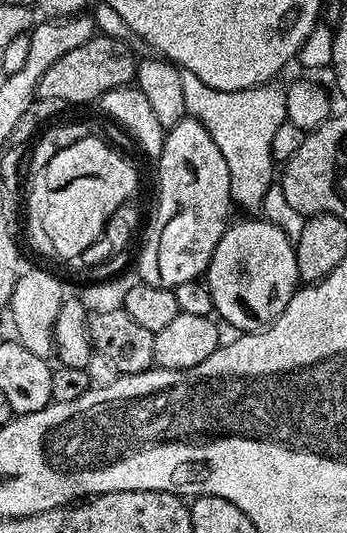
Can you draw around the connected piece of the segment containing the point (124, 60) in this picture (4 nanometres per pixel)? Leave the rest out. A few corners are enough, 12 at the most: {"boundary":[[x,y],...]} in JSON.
{"boundary":[[98,33],[40,79],[37,98],[90,103],[133,84],[135,48]]}

